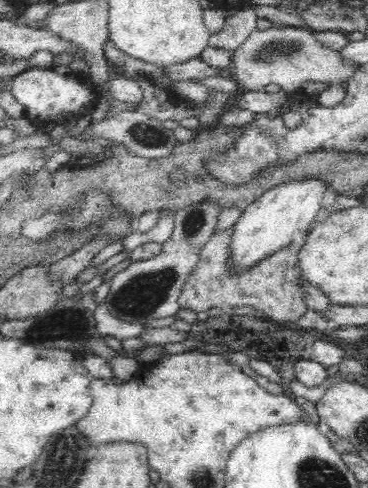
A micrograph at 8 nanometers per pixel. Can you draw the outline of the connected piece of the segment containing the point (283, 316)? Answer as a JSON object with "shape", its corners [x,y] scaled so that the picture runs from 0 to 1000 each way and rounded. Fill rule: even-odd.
{"shape":[[[633,461],[603,473],[590,473],[573,492],[546,510],[543,535],[522,559],[514,559],[500,590],[486,609],[492,631],[516,637],[560,639],[573,631],[611,631],[611,627],[685,627],[693,635],[715,637],[742,662],[807,662],[837,639],[823,588],[813,584],[821,570],[810,549],[810,520],[821,504],[785,504],[750,514],[715,535],[696,537],[682,551],[671,551],[652,566],[625,566],[622,557],[622,500],[633,480]]]}

